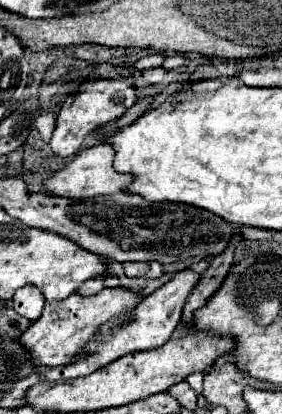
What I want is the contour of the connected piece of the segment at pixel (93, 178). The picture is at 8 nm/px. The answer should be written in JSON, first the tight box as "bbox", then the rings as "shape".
{"bbox":[42,143,132,199],"shape":[[[108,143],[94,145],[82,151],[80,155],[76,155],[72,161],[68,161],[60,171],[44,177],[42,187],[48,195],[58,195],[58,197],[68,197],[68,199],[86,199],[86,197],[126,191],[126,187],[132,181],[132,175],[116,173],[112,167],[112,161],[114,161],[114,149]]]}

